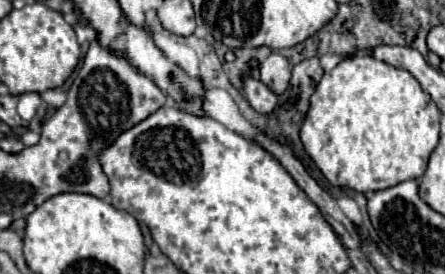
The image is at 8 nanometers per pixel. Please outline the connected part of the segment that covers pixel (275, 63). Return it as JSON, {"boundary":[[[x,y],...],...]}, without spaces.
{"boundary":[[[270,54],[262,64],[260,64],[260,80],[274,92],[282,94],[288,86],[290,80],[290,64],[284,56],[280,54]]]}

